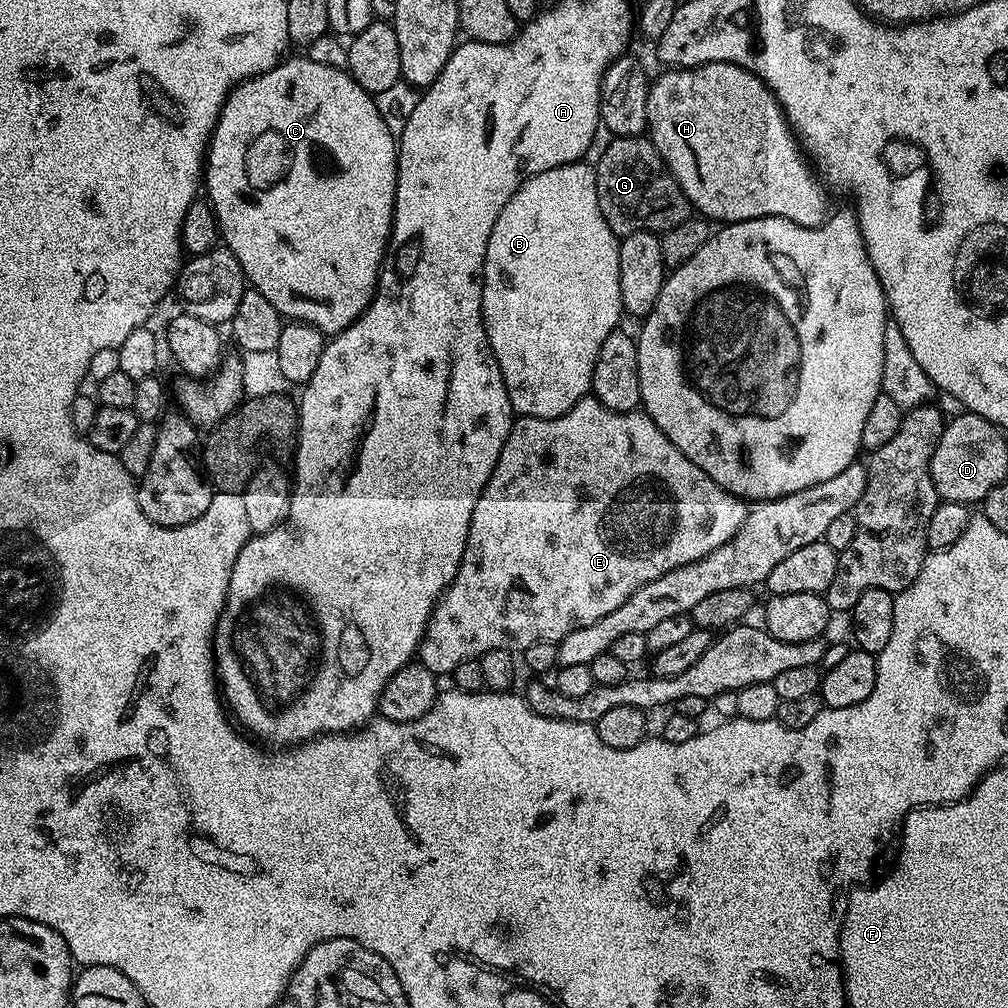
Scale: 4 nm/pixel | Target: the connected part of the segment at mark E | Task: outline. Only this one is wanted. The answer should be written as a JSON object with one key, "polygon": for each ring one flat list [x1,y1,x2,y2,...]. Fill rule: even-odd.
{"polygon":[[589,394,569,412,553,420,533,416,513,419,510,434,502,446,502,454,498,454,498,462,490,474,490,482,486,482,478,498,478,506,474,506,470,534,458,574,441,595,428,621,428,629,424,632,418,653,419,663,437,674,450,674,462,662,479,660,495,648,522,650,526,646,534,646,534,642,558,642,566,634,598,622,598,618,610,614,610,610,618,610,618,606,622,606,622,602,626,602,634,590,662,578,662,574,675,568,701,560,703,556,710,555,733,540,744,525,749,511,749,505,741,497,727,492,701,468,694,466,694,462,690,462,690,458,686,458,686,454,682,454,682,450,678,450,678,446,674,446,666,434,662,434,660,427,643,410,612,412,609,408,603,408,595,396]]}

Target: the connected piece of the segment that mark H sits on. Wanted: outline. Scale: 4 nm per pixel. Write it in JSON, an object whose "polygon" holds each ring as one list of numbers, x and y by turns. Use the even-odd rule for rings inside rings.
{"polygon":[[718,60,704,62,693,68,664,70,664,73,657,80,655,77,651,81,648,89,647,135,650,137,653,146,659,150,660,157,666,162,666,166,674,174,678,186,682,186,682,190,689,202,692,203,693,209,701,217,707,218,709,221,720,220,719,222,737,224,743,220,777,216,778,218,786,218,798,226,818,228,829,219,830,207,828,208,828,196,824,193,825,185,822,183,821,177,814,171,813,165,806,159,805,153,802,151,802,145,796,133,792,131,792,125,788,123,788,119,784,116,784,109,776,100,776,95,765,84,764,77,756,76,742,66,727,64,724,60]]}

